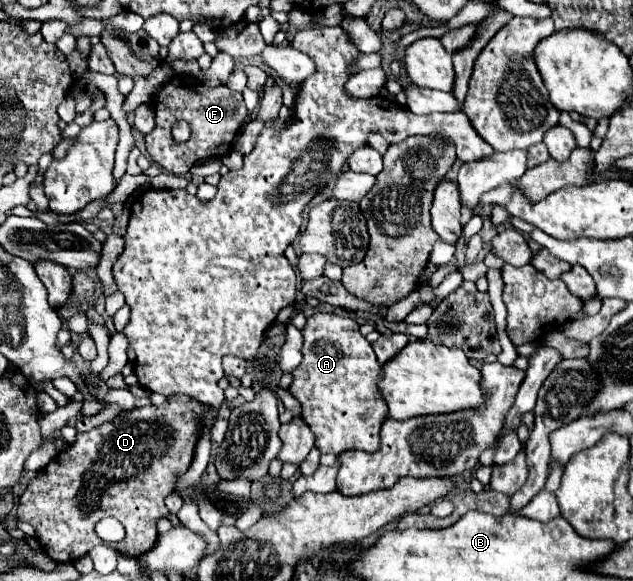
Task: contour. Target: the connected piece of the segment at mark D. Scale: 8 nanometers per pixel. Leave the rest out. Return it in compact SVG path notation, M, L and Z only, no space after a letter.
M177 395L169 397L161 407L149 405L131 409L109 423L103 423L87 433L79 433L75 445L69 445L57 453L55 459L43 471L39 471L35 479L31 479L19 499L21 503L17 507L17 517L35 527L43 551L57 563L73 563L87 555L95 545L101 545L103 539L97 537L95 525L103 517L117 517L127 531L127 537L121 543L111 543L111 547L121 555L141 557L157 541L157 521L169 515L163 501L173 493L175 475L183 475L193 461L203 411L205 407L201 403Z

